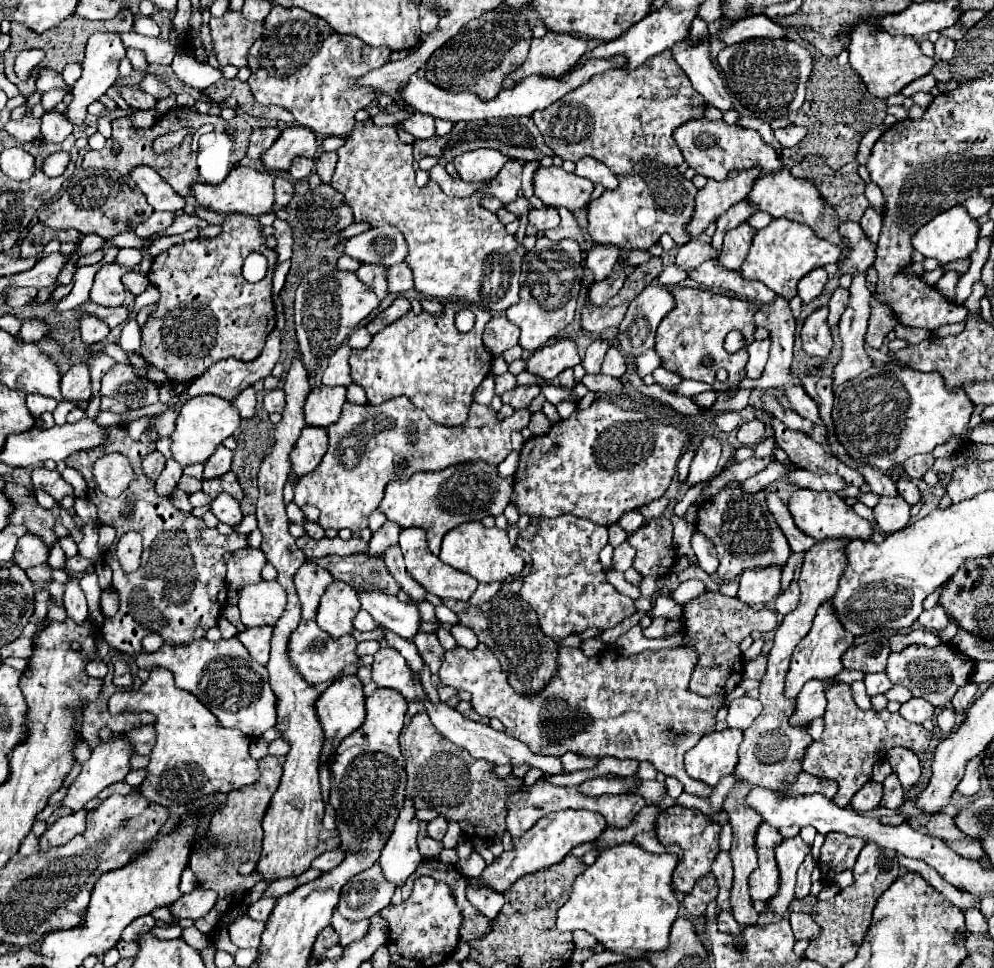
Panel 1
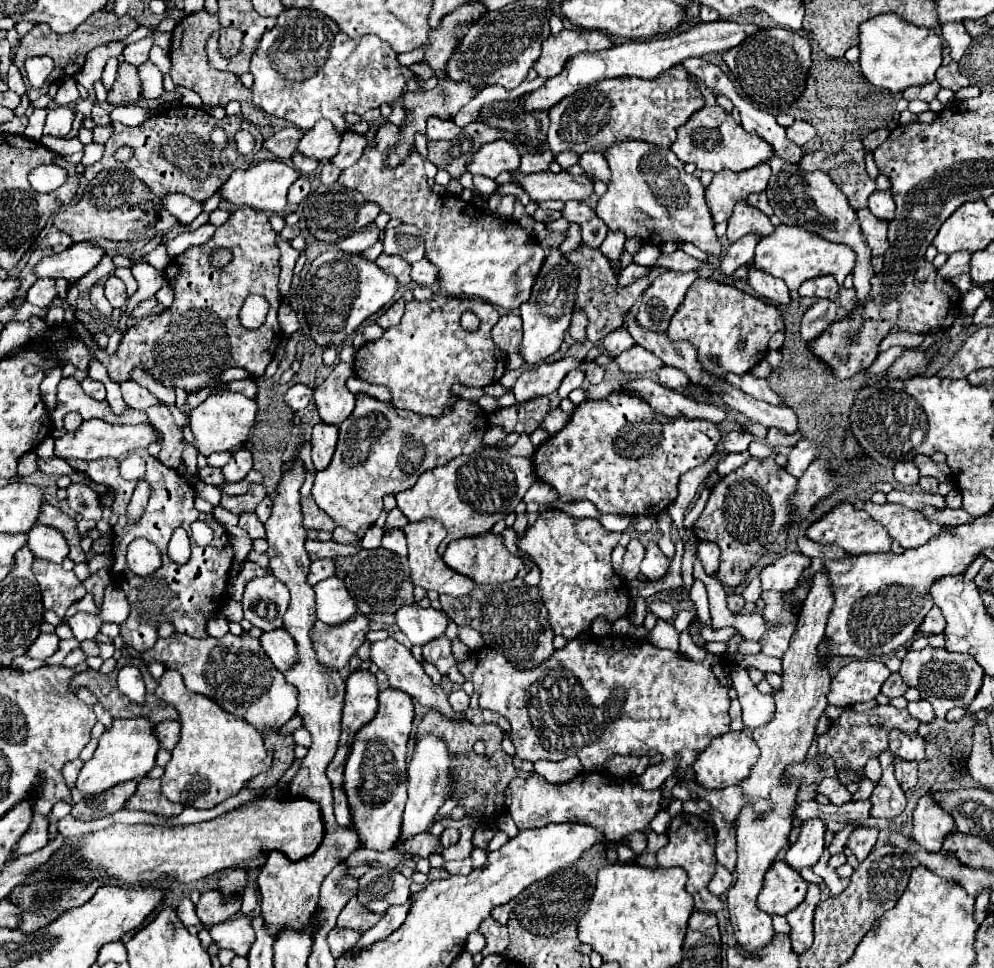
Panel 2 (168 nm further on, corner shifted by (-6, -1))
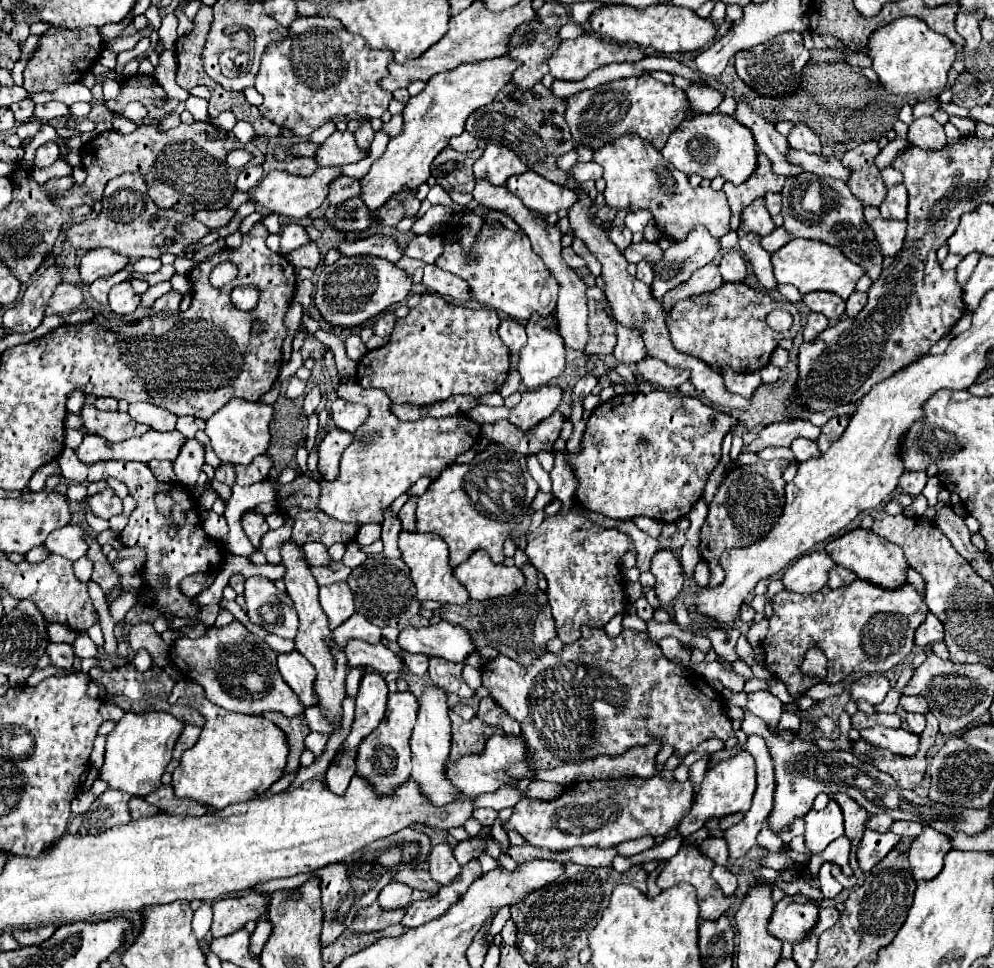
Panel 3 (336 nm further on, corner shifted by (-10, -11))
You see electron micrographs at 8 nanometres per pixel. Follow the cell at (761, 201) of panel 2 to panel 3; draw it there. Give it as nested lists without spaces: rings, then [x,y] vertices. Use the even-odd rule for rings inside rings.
[[[767,194],[765,196],[765,206],[767,206],[769,214],[775,218],[781,212],[781,196],[779,194]]]

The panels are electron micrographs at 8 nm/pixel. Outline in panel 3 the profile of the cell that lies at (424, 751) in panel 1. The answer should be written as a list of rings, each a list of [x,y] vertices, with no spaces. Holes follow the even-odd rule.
[[[449,710],[449,718],[451,718],[451,732],[453,732],[451,756],[449,756],[451,762],[457,762],[463,756],[473,756],[483,752],[487,740],[493,734],[501,734],[499,728],[487,728],[477,718],[463,720],[453,710]]]

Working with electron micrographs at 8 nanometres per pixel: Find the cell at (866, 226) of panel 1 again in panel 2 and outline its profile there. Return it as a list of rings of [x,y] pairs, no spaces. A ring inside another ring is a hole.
[[[875,190],[869,198],[869,210],[881,220],[891,220],[895,216],[895,202],[891,190]]]

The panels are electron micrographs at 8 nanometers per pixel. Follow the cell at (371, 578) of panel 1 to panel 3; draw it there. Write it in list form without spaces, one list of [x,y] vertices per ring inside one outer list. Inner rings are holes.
[[[369,556],[361,566],[353,568],[353,572],[347,578],[347,584],[355,598],[355,610],[357,614],[365,616],[371,624],[385,628],[405,628],[405,626],[427,626],[429,620],[423,618],[417,608],[419,600],[415,594],[415,584],[411,580],[409,568],[403,560],[389,560],[383,556]]]

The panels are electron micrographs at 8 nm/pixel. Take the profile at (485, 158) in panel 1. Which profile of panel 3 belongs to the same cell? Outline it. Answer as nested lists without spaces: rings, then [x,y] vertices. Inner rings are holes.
[[[487,144],[483,156],[473,164],[473,172],[477,180],[487,180],[495,186],[503,186],[507,178],[515,174],[523,174],[527,166],[517,158],[515,152],[503,146]]]

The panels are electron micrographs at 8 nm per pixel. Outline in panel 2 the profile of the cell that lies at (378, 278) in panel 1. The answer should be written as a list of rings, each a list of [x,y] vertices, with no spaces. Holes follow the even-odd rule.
[[[381,254],[375,260],[375,264],[379,268],[383,268],[385,272],[397,276],[397,280],[399,280],[401,286],[405,286],[405,284],[411,282],[411,264],[403,262],[403,258],[395,258],[395,256],[389,256],[389,254]]]

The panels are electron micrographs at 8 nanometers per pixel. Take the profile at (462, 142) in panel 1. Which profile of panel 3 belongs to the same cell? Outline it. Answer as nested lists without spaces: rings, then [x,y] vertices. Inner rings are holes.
[[[449,146],[441,150],[431,168],[437,184],[441,184],[445,190],[471,192],[475,188],[475,182],[471,182],[471,166],[481,154],[483,146],[473,152],[455,152]]]

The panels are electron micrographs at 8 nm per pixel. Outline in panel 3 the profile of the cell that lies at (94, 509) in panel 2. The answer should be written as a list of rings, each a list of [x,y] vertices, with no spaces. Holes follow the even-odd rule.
[[[105,488],[93,496],[87,496],[87,504],[89,504],[91,512],[103,520],[109,520],[115,514],[121,514],[121,510],[123,510],[121,500],[117,498],[117,494],[111,488]]]

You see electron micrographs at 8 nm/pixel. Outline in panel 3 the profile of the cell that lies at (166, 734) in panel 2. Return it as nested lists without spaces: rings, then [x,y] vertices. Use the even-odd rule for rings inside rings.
[[[185,724],[183,732],[181,732],[181,736],[179,736],[179,740],[177,740],[175,748],[173,748],[173,758],[175,758],[175,760],[179,760],[179,758],[183,756],[183,752],[185,752],[187,748],[191,748],[191,746],[197,742],[199,734],[201,734],[201,728],[199,728],[199,726]]]

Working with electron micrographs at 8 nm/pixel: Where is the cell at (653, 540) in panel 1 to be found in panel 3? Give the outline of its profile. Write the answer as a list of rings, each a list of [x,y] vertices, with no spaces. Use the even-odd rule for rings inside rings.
[[[659,550],[651,560],[651,574],[655,576],[655,596],[665,606],[683,588],[683,568],[679,558],[671,550]]]

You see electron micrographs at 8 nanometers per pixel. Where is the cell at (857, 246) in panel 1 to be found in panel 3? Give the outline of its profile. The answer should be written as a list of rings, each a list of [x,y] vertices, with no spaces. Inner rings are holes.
[[[865,208],[865,220],[875,232],[881,254],[893,258],[899,252],[899,248],[903,246],[907,224],[901,220],[883,220],[879,216],[877,208]]]

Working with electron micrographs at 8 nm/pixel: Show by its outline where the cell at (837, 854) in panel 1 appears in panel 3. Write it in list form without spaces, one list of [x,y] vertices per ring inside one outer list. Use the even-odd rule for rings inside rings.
[[[865,830],[863,840],[857,846],[857,860],[863,872],[871,870],[879,860],[883,860],[889,850],[899,842],[901,838],[895,836],[893,832],[873,832],[873,830]]]

